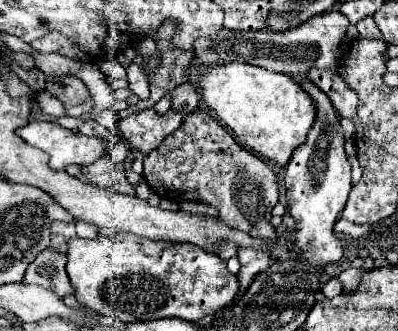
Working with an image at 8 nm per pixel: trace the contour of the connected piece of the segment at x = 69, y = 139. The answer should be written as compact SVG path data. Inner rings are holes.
M31 121L17 129L17 135L29 145L49 153L49 167L53 171L63 171L67 165L89 165L107 149L105 141L63 129L53 121Z

